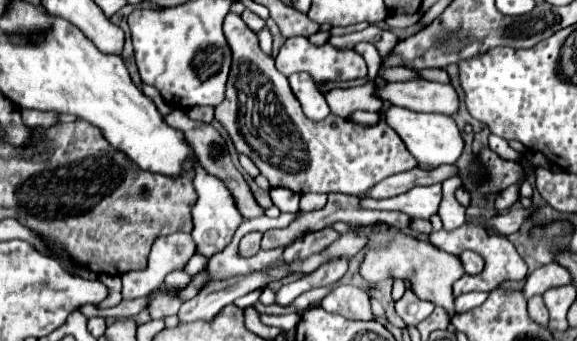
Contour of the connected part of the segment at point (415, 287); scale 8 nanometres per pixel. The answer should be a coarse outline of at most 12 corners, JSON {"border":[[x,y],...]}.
{"border":[[384,221],[368,237],[360,275],[404,279],[454,313],[460,257]]}

